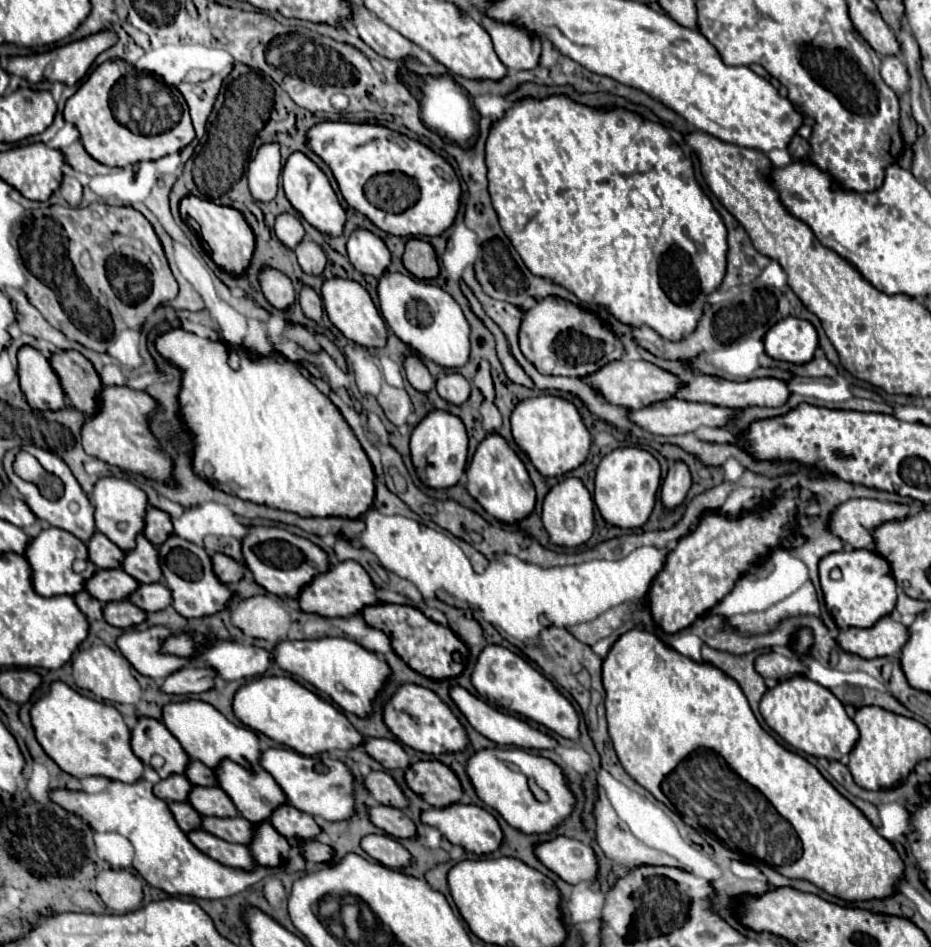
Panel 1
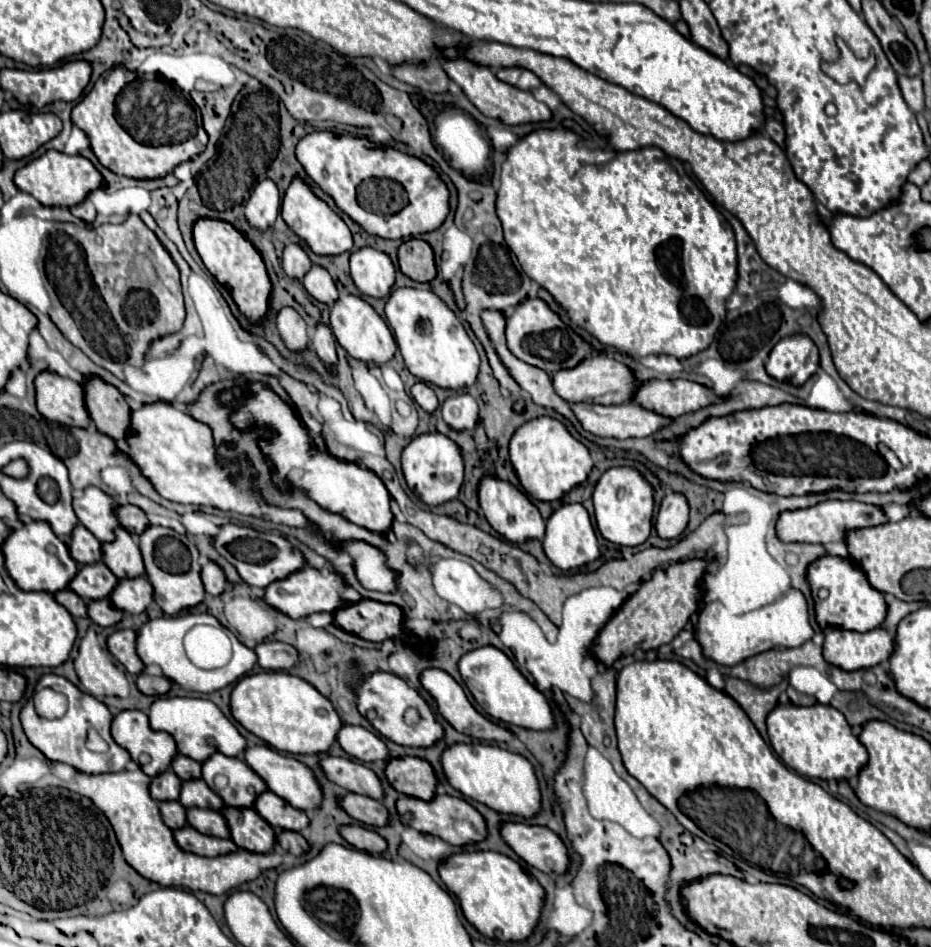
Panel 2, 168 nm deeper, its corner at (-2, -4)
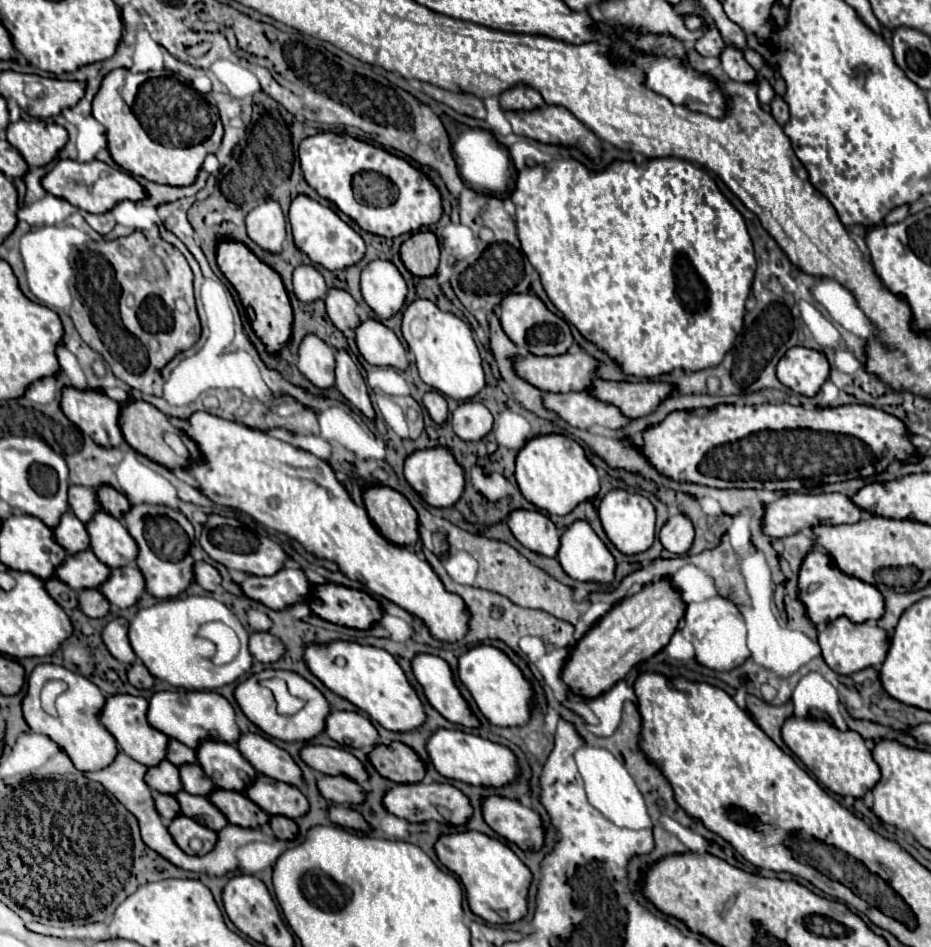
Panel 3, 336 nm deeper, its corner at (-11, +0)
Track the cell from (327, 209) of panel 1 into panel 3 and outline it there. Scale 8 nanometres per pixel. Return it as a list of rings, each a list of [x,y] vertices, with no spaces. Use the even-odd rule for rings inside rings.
[[[298,196],[292,200],[288,222],[292,228],[296,248],[304,252],[312,260],[312,264],[320,264],[326,270],[334,272],[334,270],[344,270],[348,266],[354,266],[364,258],[366,252],[364,240],[334,210],[322,206],[320,202],[308,196]]]

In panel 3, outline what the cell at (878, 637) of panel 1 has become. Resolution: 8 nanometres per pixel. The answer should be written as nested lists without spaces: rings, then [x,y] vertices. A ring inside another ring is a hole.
[[[844,616],[836,618],[834,622],[826,624],[824,630],[818,630],[818,644],[822,648],[822,658],[826,660],[826,664],[838,672],[838,674],[854,674],[858,670],[864,668],[880,668],[882,660],[886,658],[888,652],[888,634],[882,632],[882,628],[878,628],[874,622],[862,622],[856,624]]]

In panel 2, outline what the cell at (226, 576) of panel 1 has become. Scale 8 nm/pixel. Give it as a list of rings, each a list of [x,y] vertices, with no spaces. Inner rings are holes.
[[[213,560],[203,562],[201,578],[203,578],[207,594],[211,594],[211,596],[219,596],[227,588],[227,576],[225,576],[223,568],[219,564],[215,564]]]

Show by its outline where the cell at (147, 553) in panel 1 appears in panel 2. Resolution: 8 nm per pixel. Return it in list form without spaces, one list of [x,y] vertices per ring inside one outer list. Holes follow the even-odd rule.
[[[117,528],[115,532],[115,542],[111,544],[103,544],[103,552],[105,552],[105,564],[107,568],[119,578],[137,578],[137,576],[145,576],[145,564],[143,564],[143,556],[139,550],[139,544],[135,542],[135,538],[125,532],[125,528]]]

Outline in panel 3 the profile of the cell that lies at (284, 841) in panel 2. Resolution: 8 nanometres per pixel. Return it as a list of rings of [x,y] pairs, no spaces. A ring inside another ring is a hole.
[[[270,816],[270,828],[278,840],[292,840],[298,834],[298,826],[286,816]]]

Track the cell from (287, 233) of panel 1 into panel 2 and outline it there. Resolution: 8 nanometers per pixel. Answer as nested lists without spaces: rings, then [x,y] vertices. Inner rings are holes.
[[[287,242],[285,250],[283,250],[283,268],[285,268],[287,276],[293,276],[293,278],[305,276],[305,272],[311,268],[311,260],[309,260],[307,252],[301,248],[301,244]]]

